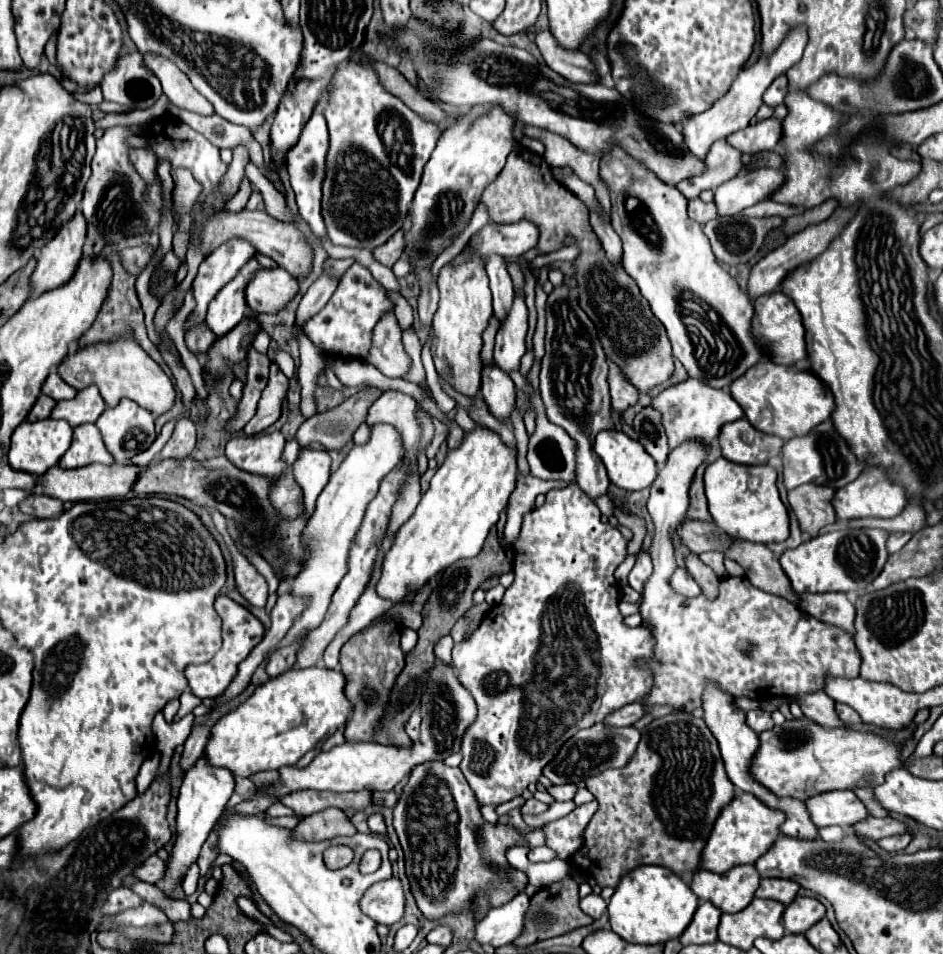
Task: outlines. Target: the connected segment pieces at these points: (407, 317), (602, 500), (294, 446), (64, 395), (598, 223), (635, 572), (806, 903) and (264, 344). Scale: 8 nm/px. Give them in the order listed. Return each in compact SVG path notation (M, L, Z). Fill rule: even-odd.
M387 291L387 297L395 305L395 315L397 315L397 321L399 321L401 331L405 331L413 323L413 309L411 309L411 305L397 291Z
M608 494L597 498L596 500L594 500L594 502L599 507L603 515L606 515L608 517L613 516L615 505Z
M291 439L291 441L287 441L287 447L285 447L285 453L283 453L283 459L289 463L289 465L293 465L295 463L295 459L299 457L299 443L295 441L295 439Z
M53 369L53 371L49 373L49 377L45 379L45 383L43 383L43 389L41 389L41 391L43 391L45 395L49 395L51 399L55 399L55 401L73 399L73 397L77 395L77 391L75 391L71 385L67 385L55 369Z
M591 213L591 227L593 227L595 233L599 235L601 245L603 245L603 249L605 249L609 261L611 261L613 265L619 265L623 251L621 251L621 239L617 237L617 233L611 229L609 223L603 223L597 213Z
M641 551L641 553L637 555L635 567L633 567L631 573L629 573L629 585L631 585L637 593L641 593L645 581L651 577L651 571L653 571L653 563L651 563L649 553L647 553L647 551Z
M795 897L795 901L783 913L783 925L787 933L805 933L813 923L825 917L825 907L813 897Z
M259 329L259 331L255 333L255 337L253 337L253 347L255 347L257 351L261 351L261 353L267 353L267 349L269 349L269 341L271 341L269 333L263 331L263 329Z

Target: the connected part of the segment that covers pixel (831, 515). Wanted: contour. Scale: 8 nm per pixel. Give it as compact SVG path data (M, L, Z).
M801 485L789 491L789 505L795 511L801 531L809 533L811 537L819 535L827 525L835 523L835 511L831 505L835 491L831 487L821 485Z

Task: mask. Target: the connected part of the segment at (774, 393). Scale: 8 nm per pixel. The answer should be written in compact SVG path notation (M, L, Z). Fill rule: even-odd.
M771 359L759 361L747 369L745 375L735 379L731 385L731 395L743 407L745 419L755 429L777 435L785 441L809 433L809 429L829 419L835 409L833 393L829 393L829 387L821 383L817 375L807 369L799 369L797 365L777 365Z

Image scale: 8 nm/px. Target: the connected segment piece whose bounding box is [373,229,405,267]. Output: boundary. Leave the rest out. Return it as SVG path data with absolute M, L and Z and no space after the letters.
M399 229L399 231L397 231L385 245L377 247L377 249L373 251L373 255L375 255L375 259L377 259L379 263L383 263L385 267L393 267L393 263L401 257L403 249L405 249L403 229Z

